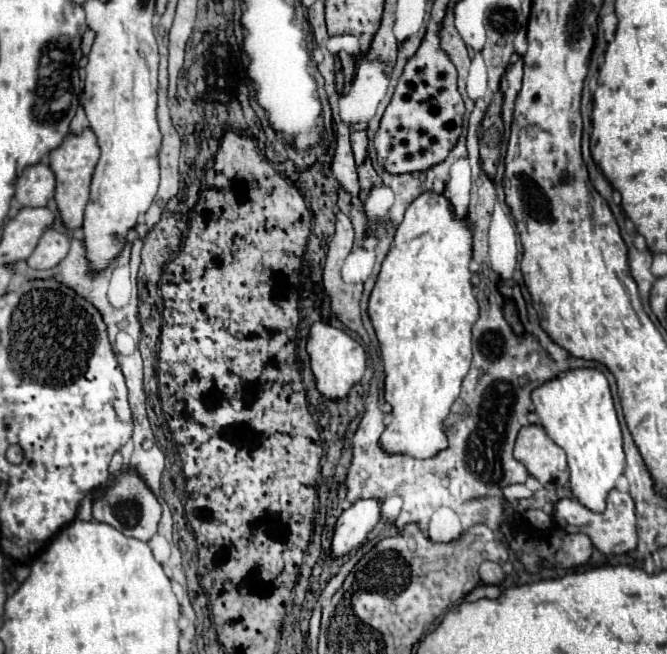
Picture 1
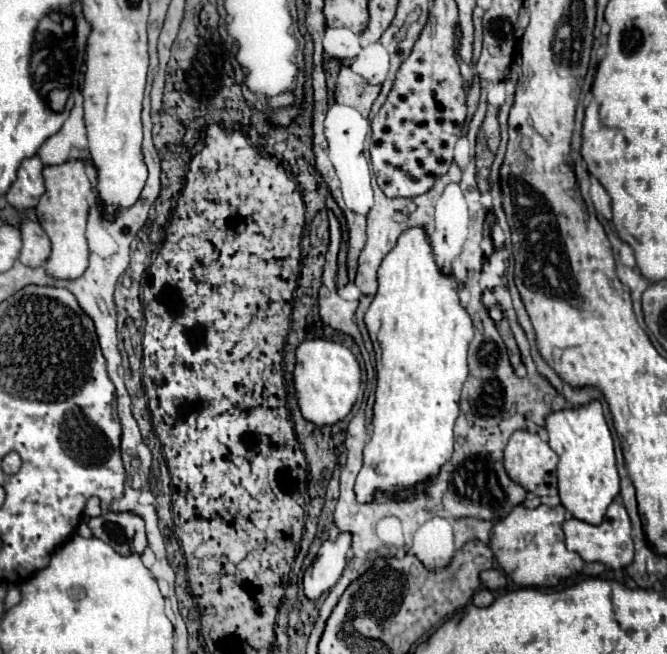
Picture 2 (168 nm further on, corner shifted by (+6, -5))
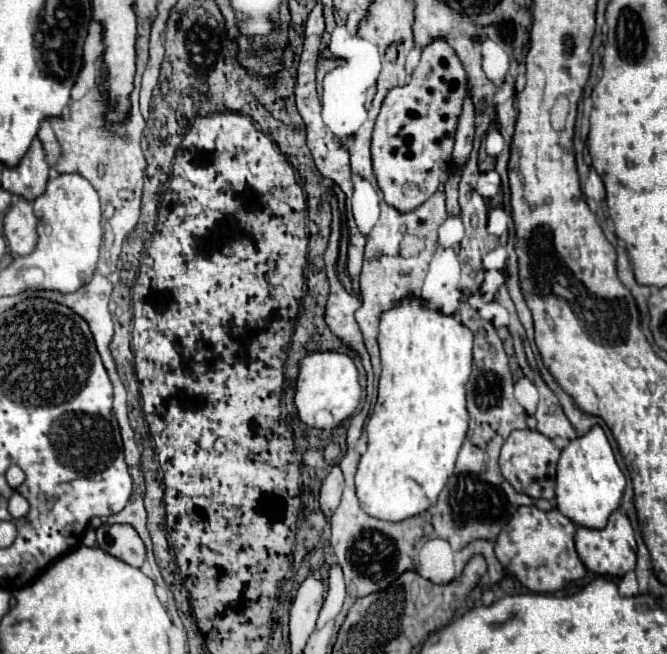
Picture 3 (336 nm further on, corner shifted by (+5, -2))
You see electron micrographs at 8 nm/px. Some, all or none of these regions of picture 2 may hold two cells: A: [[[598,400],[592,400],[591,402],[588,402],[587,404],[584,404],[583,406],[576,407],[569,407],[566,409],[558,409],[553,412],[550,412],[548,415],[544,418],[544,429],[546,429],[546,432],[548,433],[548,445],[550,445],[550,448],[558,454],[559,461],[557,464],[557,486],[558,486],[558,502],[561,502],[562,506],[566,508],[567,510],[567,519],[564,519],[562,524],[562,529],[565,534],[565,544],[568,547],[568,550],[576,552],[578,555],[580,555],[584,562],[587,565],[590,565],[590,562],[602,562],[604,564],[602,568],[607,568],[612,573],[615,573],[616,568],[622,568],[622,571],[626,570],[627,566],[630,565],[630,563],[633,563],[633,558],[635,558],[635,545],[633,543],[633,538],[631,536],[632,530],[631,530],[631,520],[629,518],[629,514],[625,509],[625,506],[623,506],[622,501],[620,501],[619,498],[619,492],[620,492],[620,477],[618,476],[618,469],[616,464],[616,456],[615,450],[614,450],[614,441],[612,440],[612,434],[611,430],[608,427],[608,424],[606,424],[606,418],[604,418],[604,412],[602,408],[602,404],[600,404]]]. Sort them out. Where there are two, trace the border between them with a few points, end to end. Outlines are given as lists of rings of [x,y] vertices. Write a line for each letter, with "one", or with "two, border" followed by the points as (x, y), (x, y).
A: two, border (618, 498), (615, 498), (607, 506), (601, 521), (597, 524), (568, 516)

